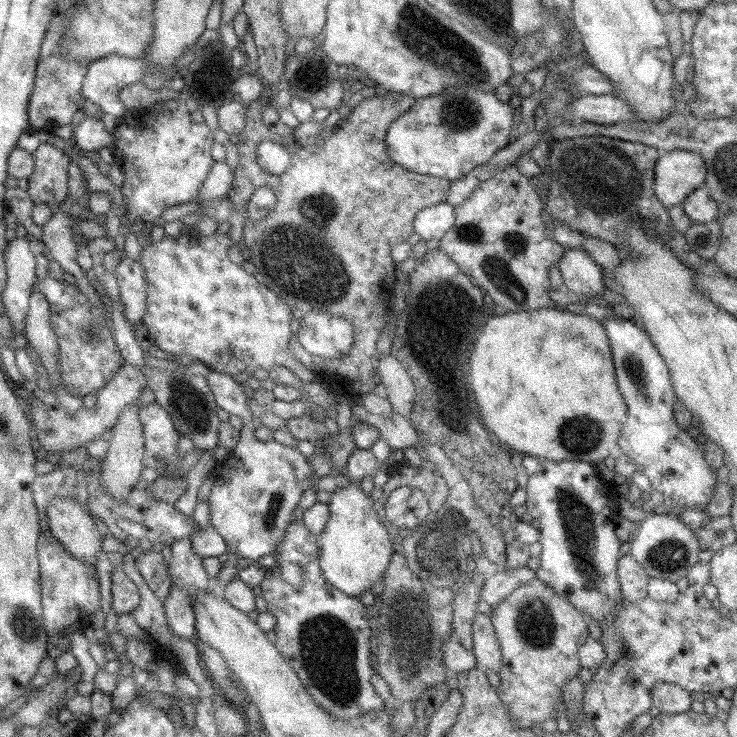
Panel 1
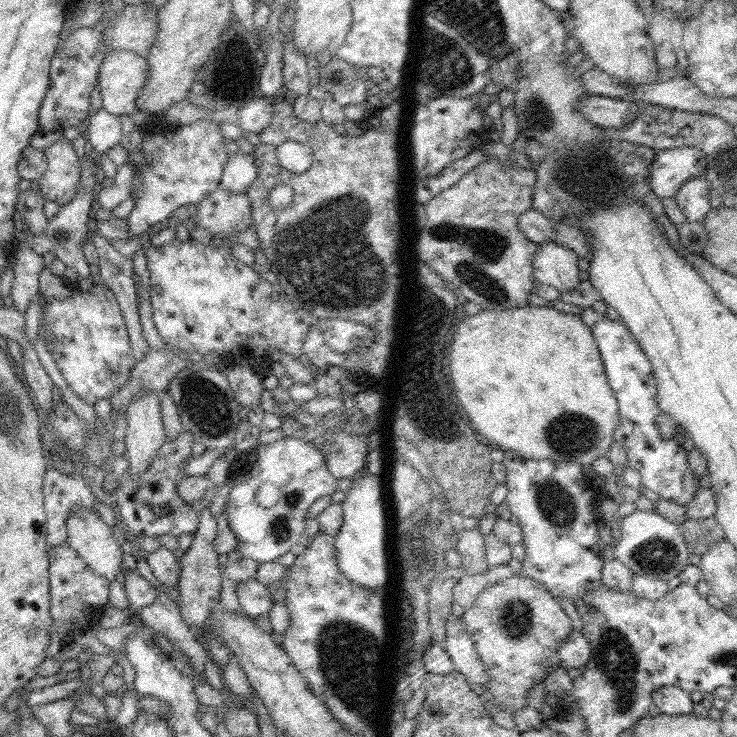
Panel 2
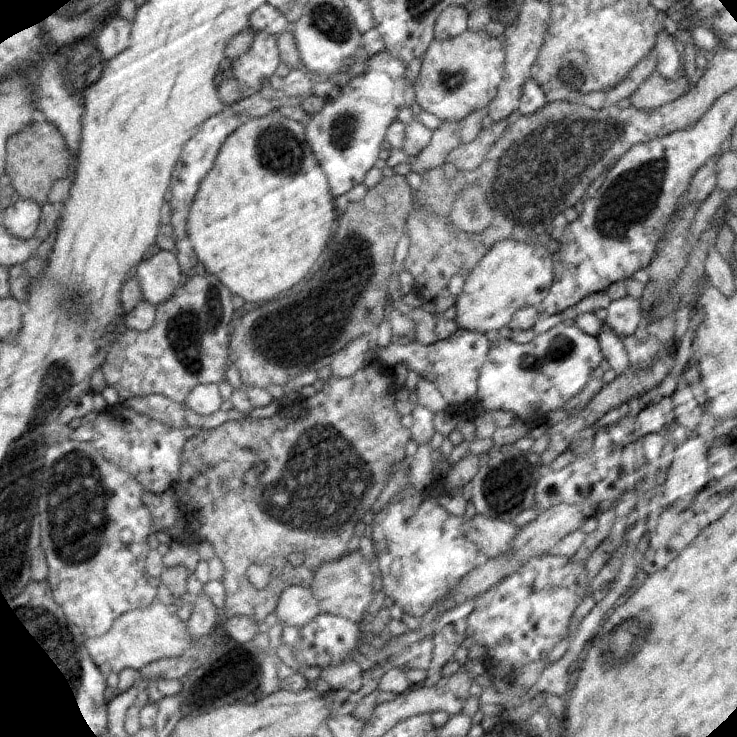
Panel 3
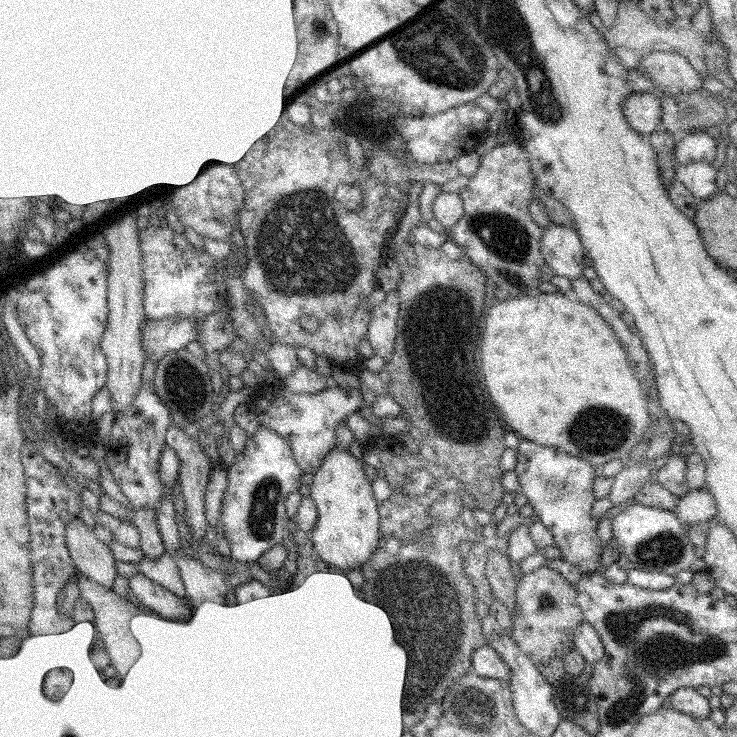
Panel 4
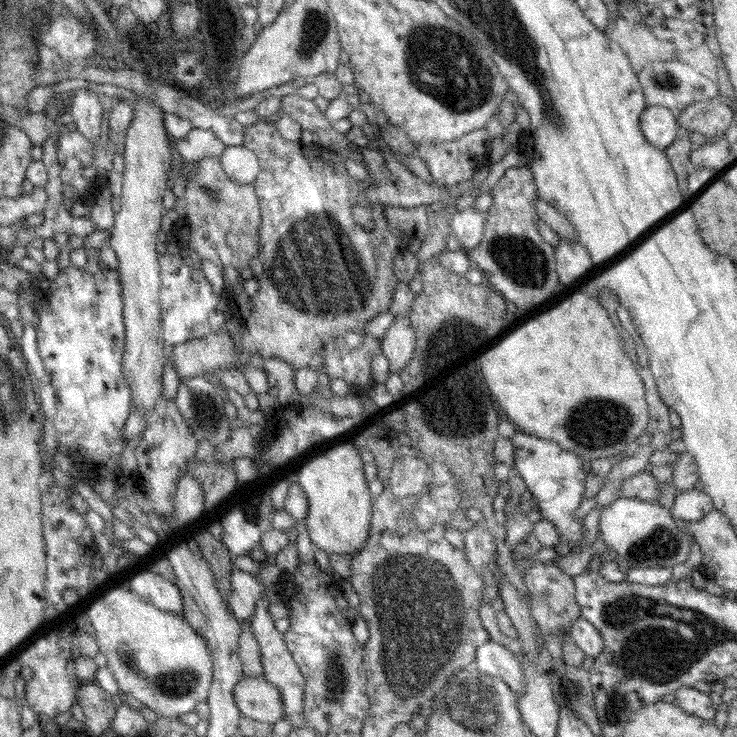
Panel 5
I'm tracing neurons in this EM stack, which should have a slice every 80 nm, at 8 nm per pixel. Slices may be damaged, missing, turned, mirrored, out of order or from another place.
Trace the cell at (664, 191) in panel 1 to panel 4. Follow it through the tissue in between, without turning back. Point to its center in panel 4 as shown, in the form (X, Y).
(699, 146)

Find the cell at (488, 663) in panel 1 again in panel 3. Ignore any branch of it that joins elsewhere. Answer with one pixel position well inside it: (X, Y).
(525, 38)

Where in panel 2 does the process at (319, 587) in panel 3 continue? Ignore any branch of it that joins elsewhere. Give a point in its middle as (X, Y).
(219, 212)

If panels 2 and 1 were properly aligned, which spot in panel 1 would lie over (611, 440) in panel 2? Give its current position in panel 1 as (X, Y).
(626, 440)

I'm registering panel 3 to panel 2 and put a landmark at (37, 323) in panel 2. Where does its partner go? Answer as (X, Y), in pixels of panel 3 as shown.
(542, 660)

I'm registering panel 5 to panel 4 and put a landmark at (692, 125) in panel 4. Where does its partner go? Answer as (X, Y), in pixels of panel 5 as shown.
(700, 138)

